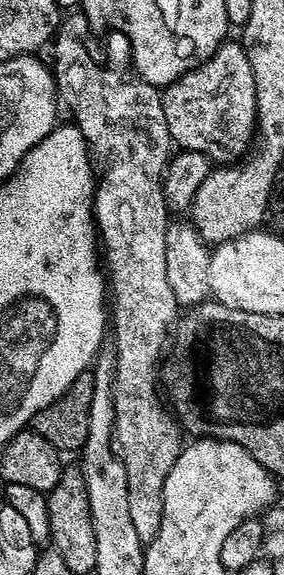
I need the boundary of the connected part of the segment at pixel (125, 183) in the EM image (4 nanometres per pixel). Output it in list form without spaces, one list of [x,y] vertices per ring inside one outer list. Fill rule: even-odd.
[[[68,16],[71,17],[64,24],[62,21],[58,25],[53,37],[53,75],[62,107],[64,104],[71,111],[70,119],[75,127],[81,130],[94,159],[103,163],[101,179],[93,197],[93,221],[102,251],[103,248],[107,251],[105,272],[109,277],[109,332],[110,335],[115,335],[115,379],[111,382],[111,398],[115,407],[113,447],[125,466],[129,519],[133,522],[133,530],[137,532],[140,540],[147,542],[157,534],[161,526],[165,478],[173,462],[177,462],[181,451],[181,429],[174,415],[161,403],[161,396],[157,391],[157,369],[165,352],[165,341],[177,319],[173,290],[169,290],[169,282],[165,278],[165,230],[169,223],[169,209],[167,199],[163,197],[162,182],[173,152],[173,141],[169,126],[165,122],[160,89],[144,84],[138,78],[130,78],[131,80],[125,81],[124,84],[119,84],[118,74],[99,64],[94,50],[91,49],[90,36],[93,32],[86,16]]]

